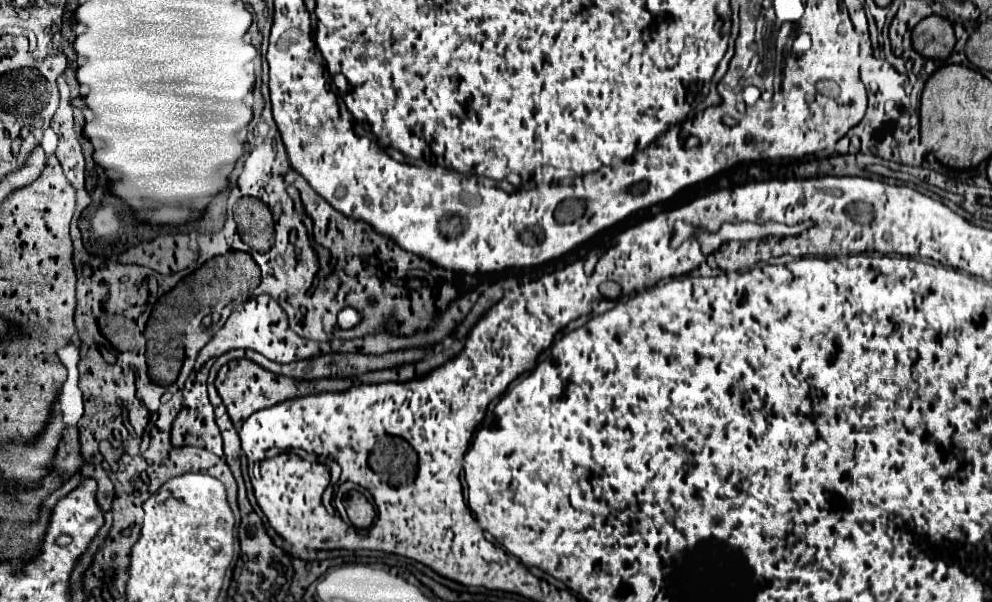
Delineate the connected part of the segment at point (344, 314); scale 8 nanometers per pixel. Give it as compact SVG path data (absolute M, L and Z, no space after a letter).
M347 307L347 309L343 309L341 313L339 313L339 327L341 329L351 329L353 325L357 325L359 323L359 313L355 311L355 309L351 309L351 307Z

